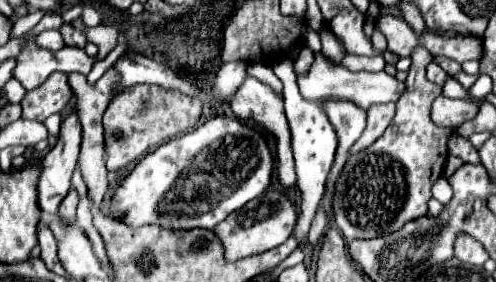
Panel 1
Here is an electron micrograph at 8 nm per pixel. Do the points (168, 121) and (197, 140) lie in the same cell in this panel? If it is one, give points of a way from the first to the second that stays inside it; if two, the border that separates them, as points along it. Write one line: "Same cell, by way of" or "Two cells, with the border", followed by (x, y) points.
Two cells, with the border (144, 155), (167, 143), (170, 139), (190, 133), (201, 122)

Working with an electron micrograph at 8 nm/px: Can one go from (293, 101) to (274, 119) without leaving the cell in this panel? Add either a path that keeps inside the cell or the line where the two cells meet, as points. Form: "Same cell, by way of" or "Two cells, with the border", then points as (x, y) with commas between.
Two cells, with the border (282, 95), (282, 98), (284, 100), (285, 114), (288, 120), (289, 130), (291, 133), (293, 162), (295, 165), (296, 172), (295, 187)

